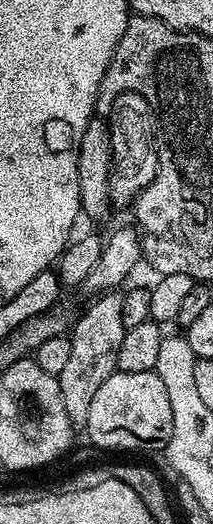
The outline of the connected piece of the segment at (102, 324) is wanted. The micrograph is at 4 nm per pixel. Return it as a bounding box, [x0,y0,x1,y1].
[58,294,126,426]

